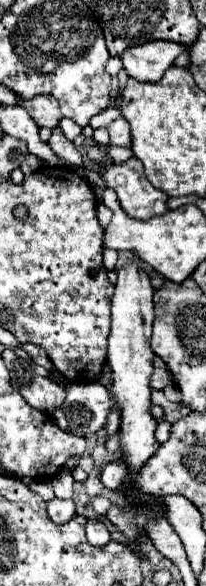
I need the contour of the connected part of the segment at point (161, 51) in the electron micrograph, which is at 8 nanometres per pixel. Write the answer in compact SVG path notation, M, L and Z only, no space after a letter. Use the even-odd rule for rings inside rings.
M147 42L139 46L131 46L121 54L123 68L127 74L141 82L157 82L163 72L175 62L179 54L189 48L183 48L179 42Z

